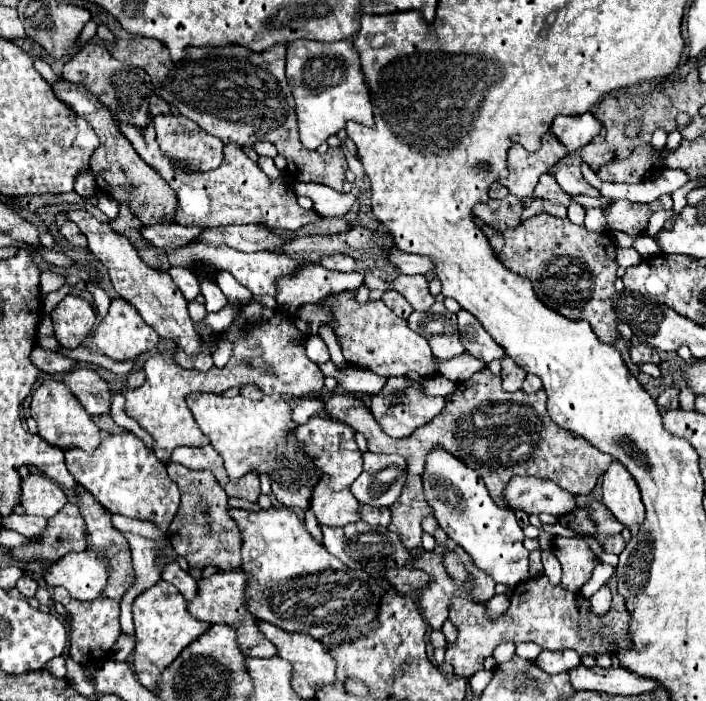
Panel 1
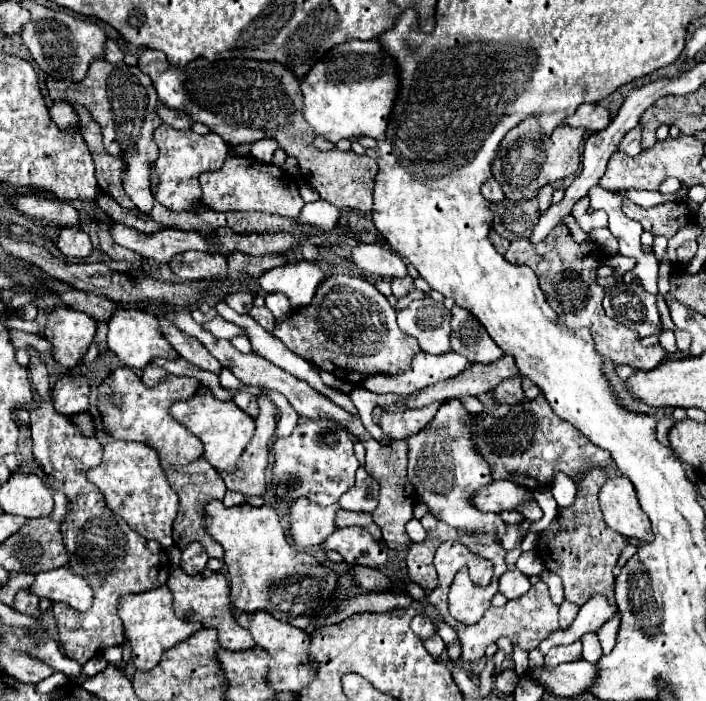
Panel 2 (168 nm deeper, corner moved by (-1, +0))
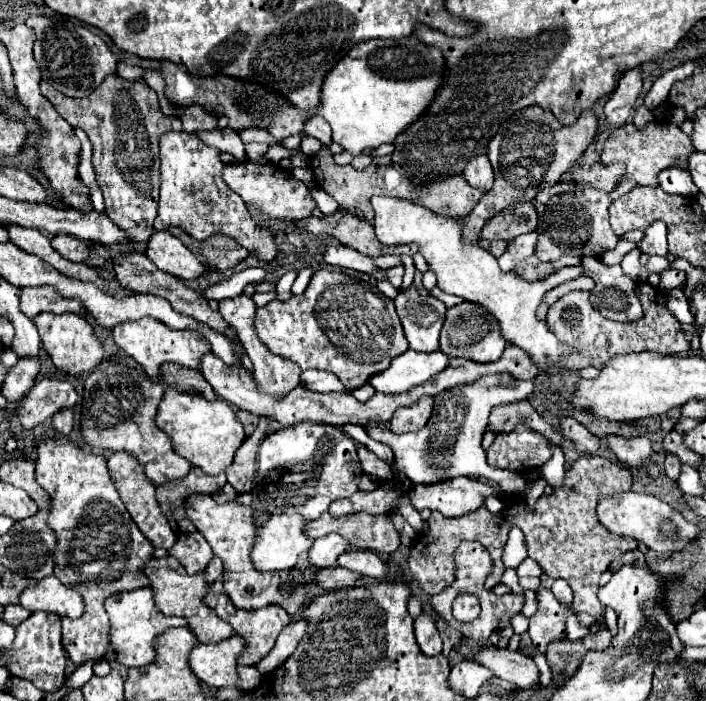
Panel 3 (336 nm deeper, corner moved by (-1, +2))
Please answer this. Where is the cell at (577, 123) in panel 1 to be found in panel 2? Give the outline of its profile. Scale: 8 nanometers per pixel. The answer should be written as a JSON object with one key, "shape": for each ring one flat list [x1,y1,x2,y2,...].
{"shape":[[584,103,578,107,578,111,572,117,568,117,566,123,572,127,582,127,586,131,600,131,606,129,610,123,610,109,602,105]]}

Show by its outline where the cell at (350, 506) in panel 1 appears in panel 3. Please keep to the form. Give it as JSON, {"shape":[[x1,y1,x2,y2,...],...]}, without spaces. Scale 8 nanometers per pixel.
{"shape":[[272,515,258,533,258,543,254,545,252,551,252,561,256,569,260,571,274,571,274,569,288,569,296,565,296,559,300,553,306,553,314,539,308,539,304,535,304,527,308,525,310,519,302,519,302,515]]}

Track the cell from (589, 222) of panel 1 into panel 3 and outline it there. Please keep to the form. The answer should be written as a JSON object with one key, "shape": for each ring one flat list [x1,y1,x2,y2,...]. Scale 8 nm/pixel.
{"shape":[[618,239,618,245,616,245,614,249,608,249,608,251,604,251,604,255,602,255,602,261,604,261,606,265,616,265,616,263,620,263,620,261,622,261,622,257,624,257,628,251,632,251,634,247,636,247,636,243,634,243,634,241]]}

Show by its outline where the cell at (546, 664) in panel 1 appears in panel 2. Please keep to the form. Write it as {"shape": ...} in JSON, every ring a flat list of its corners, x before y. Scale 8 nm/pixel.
{"shape":[[574,641,570,645,558,645,558,647,550,649,546,653,546,665,554,667,554,665,560,665,560,663,566,663,566,661,574,661,578,657,582,657,582,643]]}

